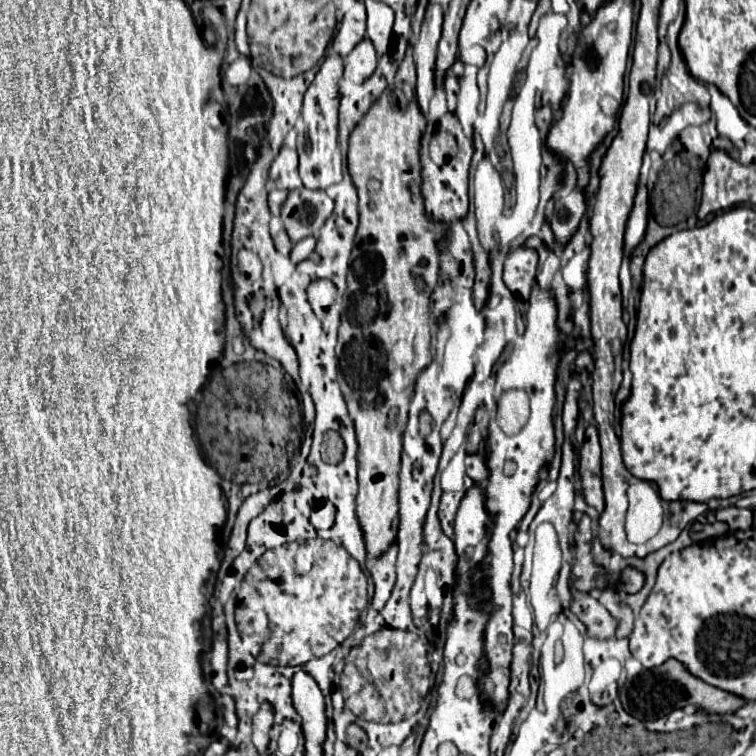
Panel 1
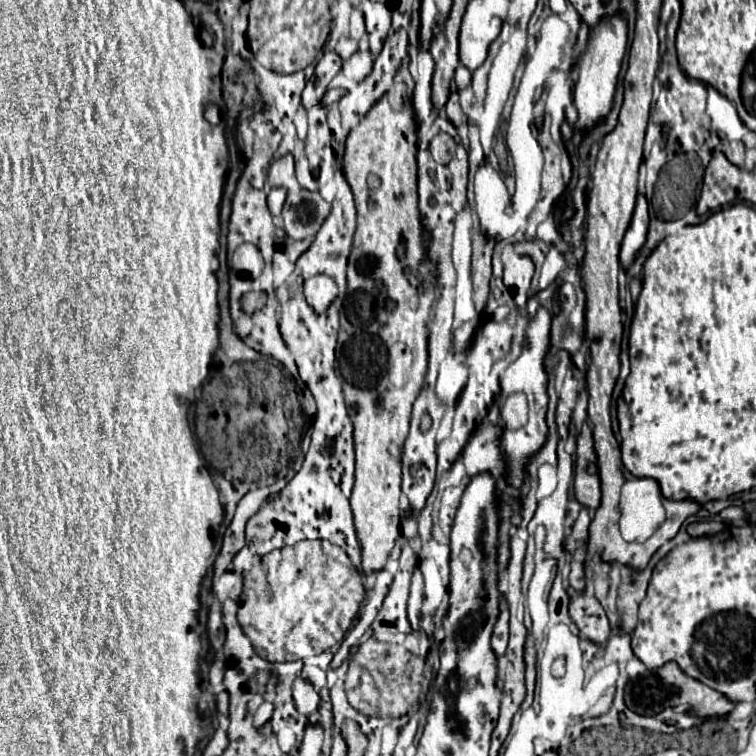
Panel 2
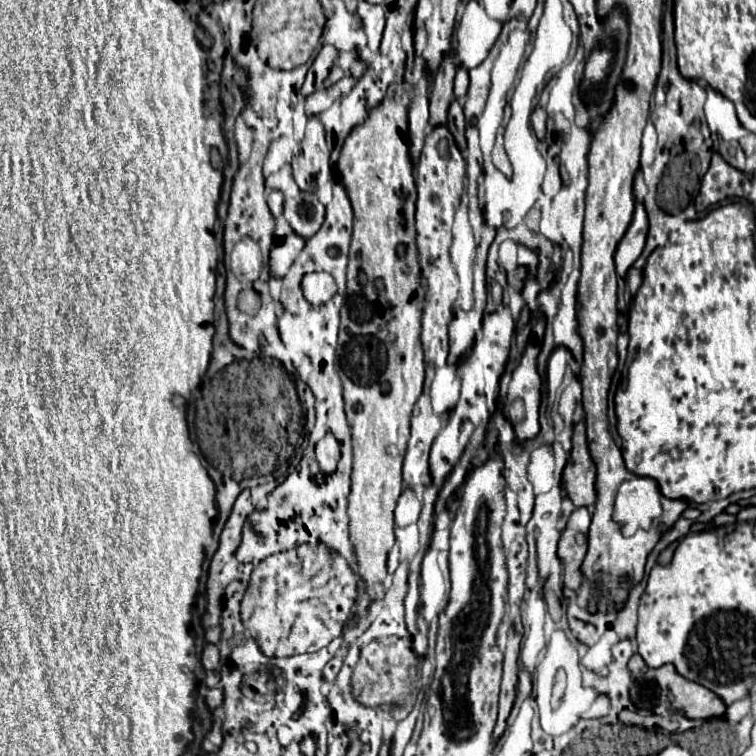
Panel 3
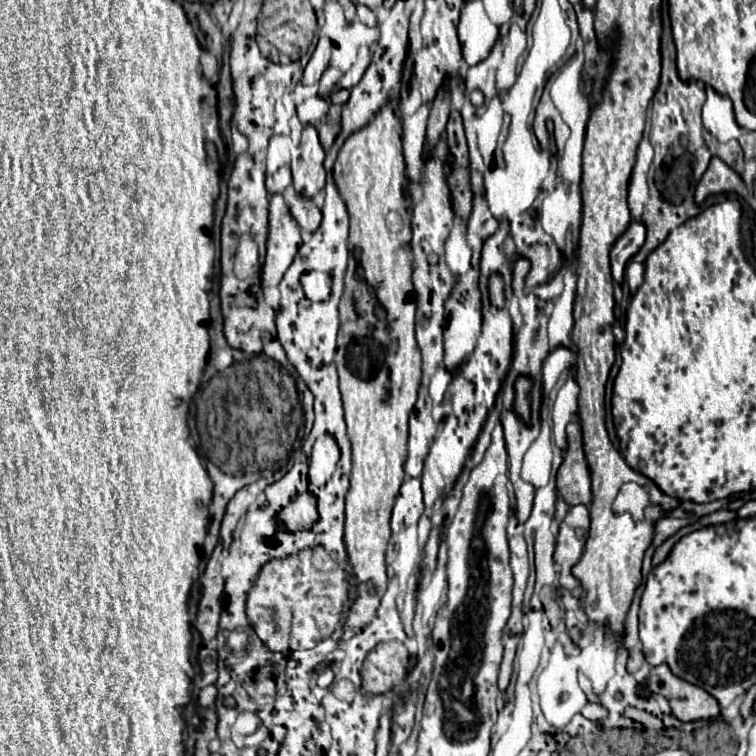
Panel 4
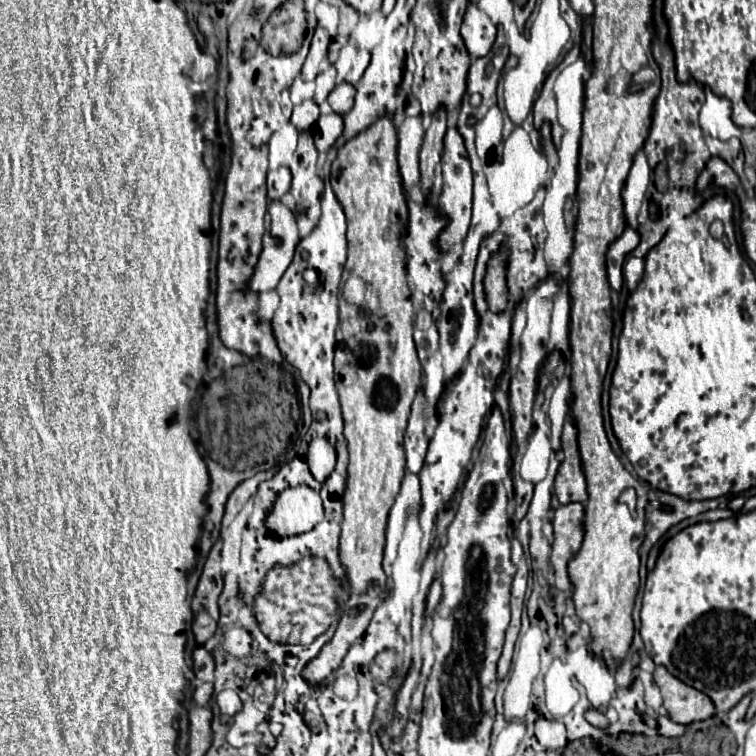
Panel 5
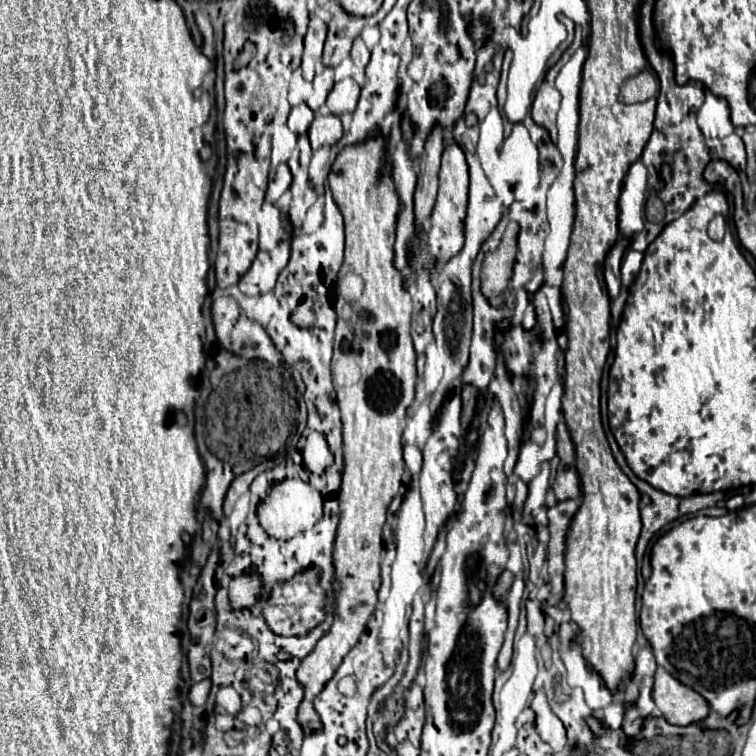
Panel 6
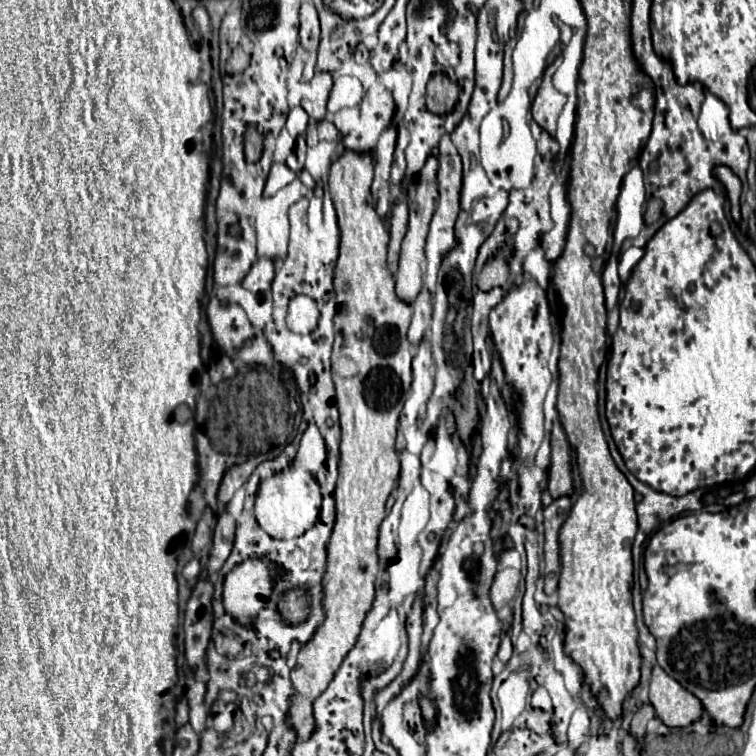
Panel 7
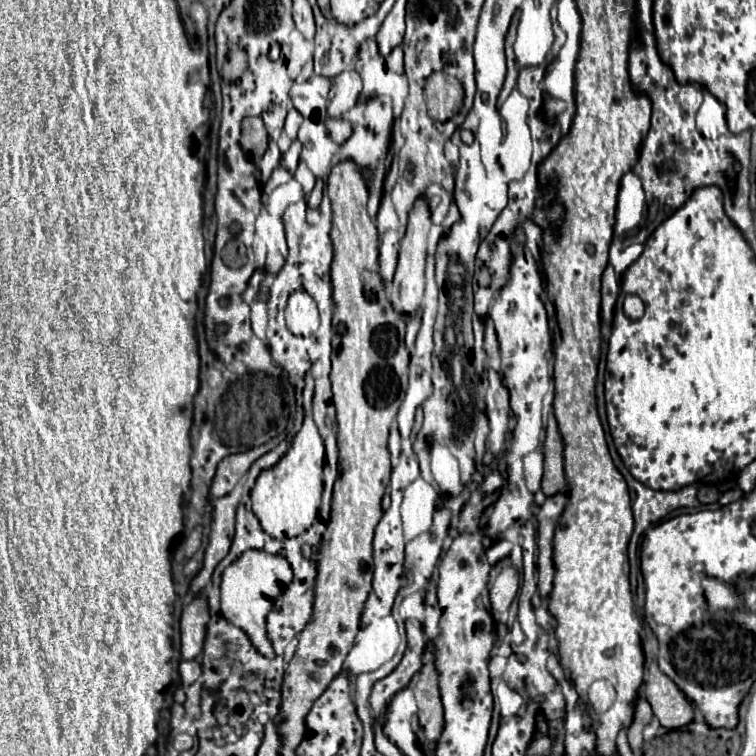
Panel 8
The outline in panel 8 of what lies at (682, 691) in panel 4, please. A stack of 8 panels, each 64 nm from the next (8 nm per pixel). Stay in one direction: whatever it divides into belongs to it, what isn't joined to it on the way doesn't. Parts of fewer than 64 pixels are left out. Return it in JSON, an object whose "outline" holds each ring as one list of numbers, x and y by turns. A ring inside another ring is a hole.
{"outline":[[656,662,646,666,646,700,652,706,654,716,664,728,682,728,694,720,692,702,678,690,678,686,658,668]]}

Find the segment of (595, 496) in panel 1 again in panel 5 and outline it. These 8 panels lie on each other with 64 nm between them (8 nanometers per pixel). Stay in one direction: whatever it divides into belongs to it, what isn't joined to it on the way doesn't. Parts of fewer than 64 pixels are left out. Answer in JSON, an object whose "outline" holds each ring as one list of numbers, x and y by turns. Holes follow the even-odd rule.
{"outline":[[566,420,562,428,562,452,564,452,564,460,556,474,554,494,560,500,560,504,570,504,570,502,584,504,588,500,586,478,582,472,582,462,580,462,580,452,576,442,576,428,570,420]]}

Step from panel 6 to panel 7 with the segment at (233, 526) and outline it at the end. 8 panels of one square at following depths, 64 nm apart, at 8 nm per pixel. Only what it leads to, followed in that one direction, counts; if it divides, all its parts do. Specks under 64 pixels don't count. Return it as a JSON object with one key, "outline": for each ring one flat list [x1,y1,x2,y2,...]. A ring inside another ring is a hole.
{"outline":[[238,490,228,506,228,511,234,518,236,526,238,526,238,515,241,515,243,511,245,499,246,493,243,490]]}

